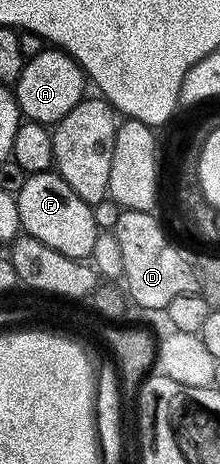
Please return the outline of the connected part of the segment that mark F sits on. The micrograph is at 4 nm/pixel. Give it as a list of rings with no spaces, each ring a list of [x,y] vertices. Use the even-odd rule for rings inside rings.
[[[52,171],[27,176],[22,192],[20,226],[23,234],[32,235],[66,257],[83,261],[91,256],[98,232],[90,204],[82,201],[82,197],[78,197],[78,193],[74,193],[74,189],[66,185],[64,178]]]

